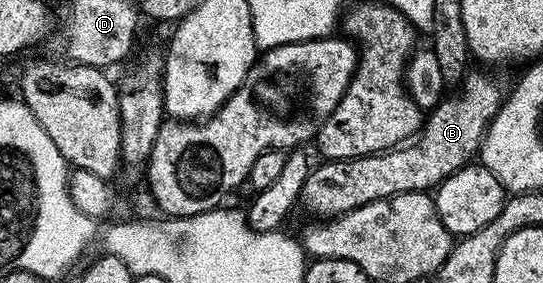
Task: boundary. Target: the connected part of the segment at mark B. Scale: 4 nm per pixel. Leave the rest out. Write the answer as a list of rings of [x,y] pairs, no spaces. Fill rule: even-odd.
[[[469,70],[458,90],[444,97],[430,111],[411,141],[391,151],[379,151],[376,155],[329,159],[321,162],[321,167],[313,166],[306,177],[306,185],[302,185],[302,207],[312,217],[335,217],[370,201],[389,199],[407,191],[427,192],[439,187],[443,179],[477,158],[490,121],[504,104],[505,98],[506,91],[500,88],[494,76],[484,71]]]

